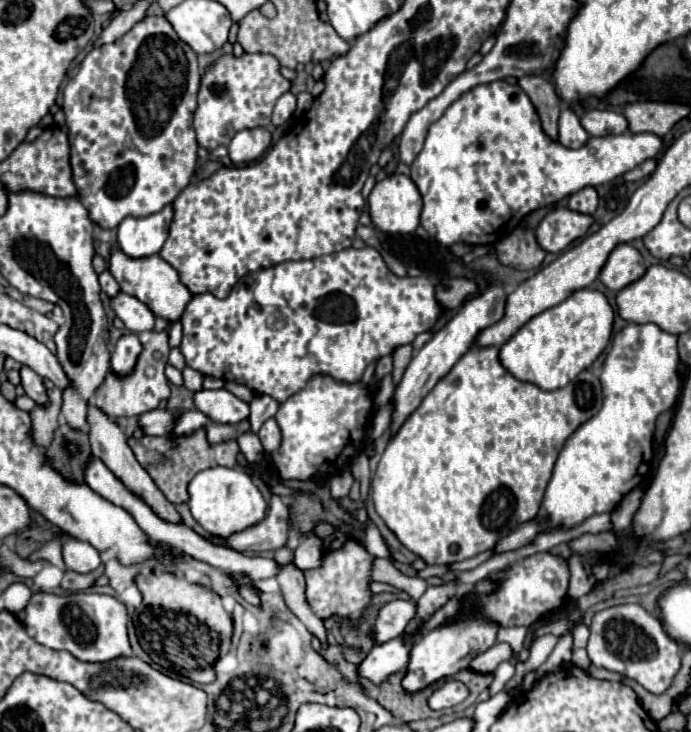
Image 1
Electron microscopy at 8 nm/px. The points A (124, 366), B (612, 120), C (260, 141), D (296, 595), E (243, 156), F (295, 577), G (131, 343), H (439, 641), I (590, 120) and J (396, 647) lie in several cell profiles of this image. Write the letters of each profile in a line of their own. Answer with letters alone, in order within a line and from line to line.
A G
B I
C E
D F
H
J

